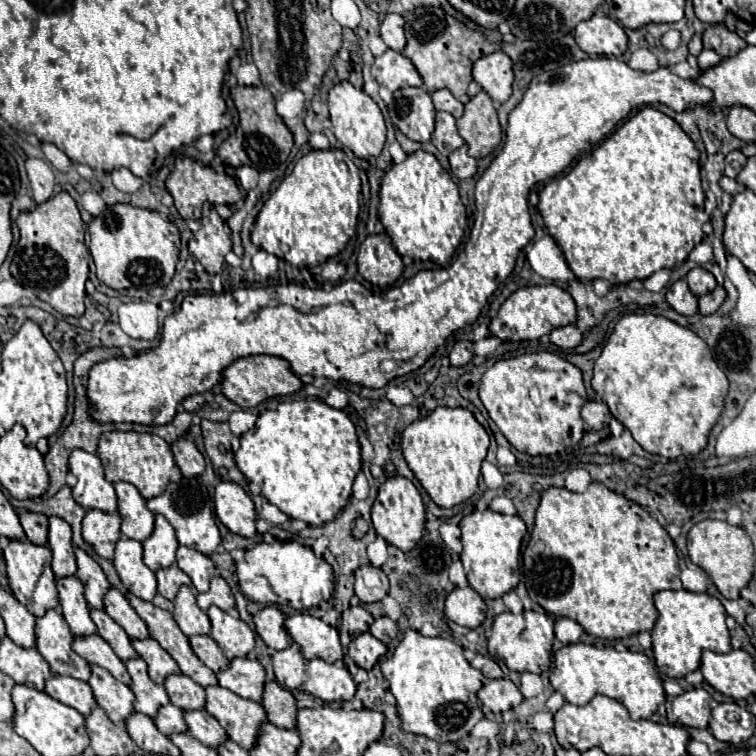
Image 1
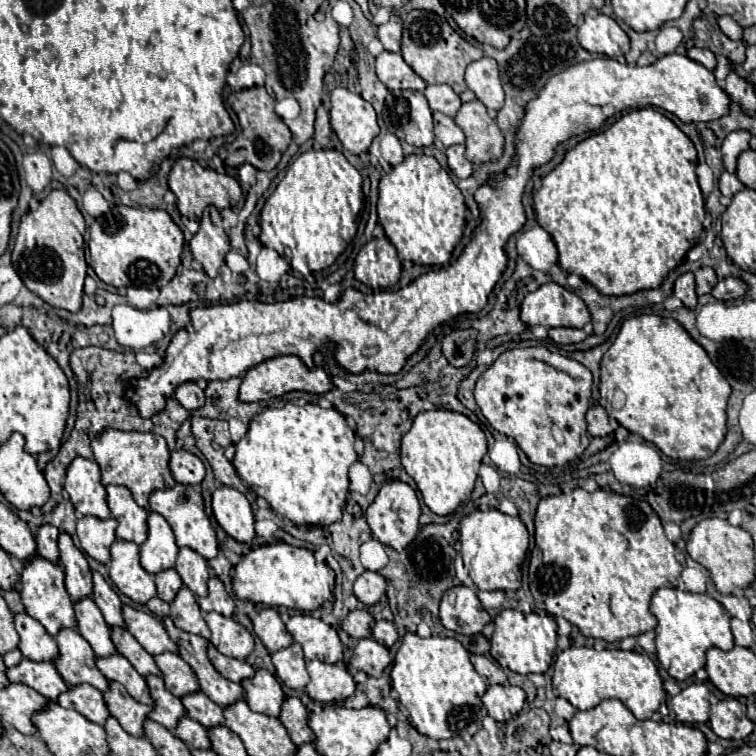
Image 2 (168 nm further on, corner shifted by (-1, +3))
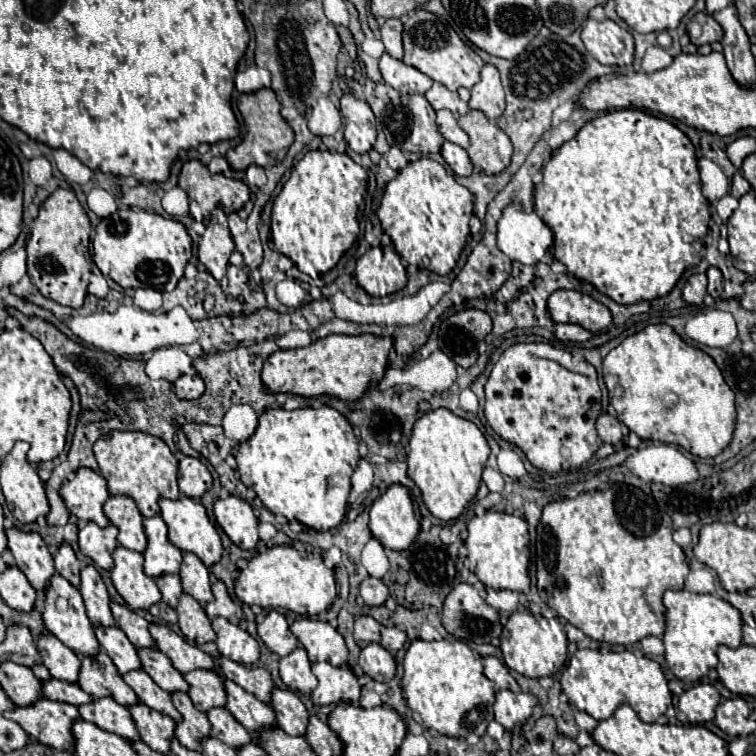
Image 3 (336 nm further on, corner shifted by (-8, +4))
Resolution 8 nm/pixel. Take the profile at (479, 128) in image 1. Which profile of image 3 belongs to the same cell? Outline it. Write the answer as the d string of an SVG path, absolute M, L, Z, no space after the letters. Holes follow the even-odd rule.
M469 110L459 118L459 126L469 134L471 146L467 148L473 166L481 168L485 174L503 172L513 154L513 144L509 136L479 110Z

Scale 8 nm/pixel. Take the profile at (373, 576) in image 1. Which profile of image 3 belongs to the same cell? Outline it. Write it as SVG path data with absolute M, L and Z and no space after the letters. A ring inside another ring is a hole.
M365 578L359 584L359 594L367 606L381 606L389 596L389 588L379 578Z

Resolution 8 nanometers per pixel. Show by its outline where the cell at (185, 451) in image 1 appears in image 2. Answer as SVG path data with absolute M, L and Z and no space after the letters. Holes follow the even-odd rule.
M184 449L172 451L170 471L172 471L172 477L176 479L176 483L182 483L182 485L198 485L198 483L202 483L204 475L206 475L204 463L196 455L192 455Z

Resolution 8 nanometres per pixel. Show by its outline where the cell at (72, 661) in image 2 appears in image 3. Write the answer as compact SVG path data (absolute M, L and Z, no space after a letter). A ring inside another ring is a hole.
M99 652L95 656L81 656L77 684L87 694L91 694L91 698L111 696L123 706L131 706L139 702L137 694L123 682L121 674L117 672L115 664L105 652Z

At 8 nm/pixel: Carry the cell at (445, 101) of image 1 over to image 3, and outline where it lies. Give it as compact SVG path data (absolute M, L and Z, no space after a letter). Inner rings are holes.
M433 82L433 86L431 86L429 92L425 94L425 98L431 102L431 106L433 106L435 110L441 110L441 108L451 110L455 118L465 116L467 110L469 110L467 102L463 102L457 92L447 90L447 88L445 88L443 84L439 84L439 82Z

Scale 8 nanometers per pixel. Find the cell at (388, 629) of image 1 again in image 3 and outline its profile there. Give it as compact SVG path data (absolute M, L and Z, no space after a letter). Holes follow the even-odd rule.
M383 626L381 628L381 646L387 648L391 654L395 654L399 648L403 648L407 640L407 634L403 630L399 630L397 626Z

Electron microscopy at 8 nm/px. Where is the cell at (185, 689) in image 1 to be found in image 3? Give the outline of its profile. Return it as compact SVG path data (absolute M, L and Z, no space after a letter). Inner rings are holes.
M211 708L207 718L211 722L211 736L231 744L231 748L241 748L251 742L251 734L231 716L231 712L227 712L227 708Z

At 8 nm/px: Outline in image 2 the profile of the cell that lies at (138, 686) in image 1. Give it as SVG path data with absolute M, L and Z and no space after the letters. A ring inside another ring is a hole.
M148 675L148 677L146 677L146 683L148 683L148 687L150 687L152 699L156 701L154 711L152 711L148 717L150 717L152 721L164 725L168 731L174 731L176 725L178 725L178 721L180 721L180 717L186 715L186 709L184 709L182 701L180 701L178 697L174 697L174 695L166 689L166 685L164 685L164 681L162 681L160 677Z

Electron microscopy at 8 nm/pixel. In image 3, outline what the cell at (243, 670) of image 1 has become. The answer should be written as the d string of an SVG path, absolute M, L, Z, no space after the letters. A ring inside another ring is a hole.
M275 686L271 690L271 708L277 716L279 728L283 728L291 736L303 736L305 734L309 712L303 706L301 698L293 690L289 690L289 688L281 690Z

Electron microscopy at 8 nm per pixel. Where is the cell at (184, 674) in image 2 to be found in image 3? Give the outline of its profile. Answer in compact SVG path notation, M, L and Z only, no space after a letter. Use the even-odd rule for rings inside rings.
M197 668L195 672L183 674L189 684L189 698L201 712L207 712L213 706L225 706L225 688L223 680L215 672Z

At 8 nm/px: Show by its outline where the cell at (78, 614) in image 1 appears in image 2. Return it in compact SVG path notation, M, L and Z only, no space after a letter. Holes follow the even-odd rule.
M92 599L80 601L80 605L74 605L76 619L78 619L78 633L92 645L98 657L112 657L116 655L116 647L110 637L110 625L104 621L100 609Z

